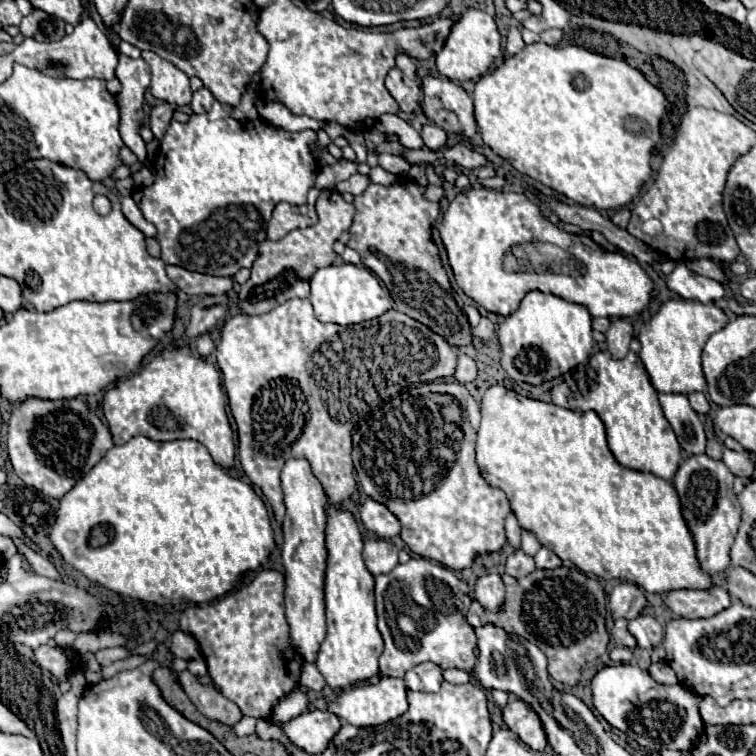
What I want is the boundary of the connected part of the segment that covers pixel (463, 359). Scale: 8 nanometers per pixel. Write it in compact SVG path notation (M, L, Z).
M461 354L459 356L459 362L457 362L457 370L455 370L455 378L457 382L461 384L469 384L473 382L477 376L477 366L475 366L475 360L469 358L467 354Z

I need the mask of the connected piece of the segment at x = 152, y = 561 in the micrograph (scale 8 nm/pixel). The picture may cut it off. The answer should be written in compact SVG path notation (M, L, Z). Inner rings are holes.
M135 436L123 446L113 446L103 460L87 474L79 484L63 496L63 502L59 502L59 516L51 528L51 542L63 556L67 564L83 572L91 582L97 582L117 594L143 600L143 602L153 602L153 604L167 604L167 602L213 602L233 588L239 586L241 576L253 570L259 570L275 550L275 534L271 528L271 518L265 508L265 502L257 496L257 492L251 488L251 484L241 482L239 478L229 476L221 466L217 466L207 452L207 448L195 440L173 440L173 442L155 442L145 436Z

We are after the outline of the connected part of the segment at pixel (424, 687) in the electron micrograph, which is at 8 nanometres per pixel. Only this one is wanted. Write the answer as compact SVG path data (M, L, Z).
M423 662L415 668L411 668L405 676L405 686L409 690L421 690L421 692L437 692L441 682L443 682L443 676L441 676L441 668L437 664L431 664L431 662Z

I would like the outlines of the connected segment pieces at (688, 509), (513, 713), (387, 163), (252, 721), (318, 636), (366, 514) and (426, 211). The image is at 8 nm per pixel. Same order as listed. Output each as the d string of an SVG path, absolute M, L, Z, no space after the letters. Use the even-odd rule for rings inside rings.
M705 454L689 456L677 470L673 484L681 498L683 516L691 528L697 546L697 558L703 570L719 576L729 566L729 548L741 522L741 504L733 494L733 472L721 462Z
M521 698L509 700L509 704L503 708L503 722L533 750L543 752L549 746L545 728L541 724L537 712Z
M387 152L379 154L379 166L383 166L385 170L389 170L391 174L395 174L399 178L405 178L407 172L409 172L409 168L411 168L411 164L405 158L393 156L393 154L387 154Z
M243 717L233 728L240 737L253 734L256 728L256 719L253 717Z
M289 458L281 470L281 488L285 502L283 518L283 568L285 568L285 612L291 628L291 644L299 648L307 662L315 660L315 652L326 637L323 578L325 578L325 506L327 496L321 482L313 476L307 458Z
M367 498L361 506L361 522L363 526L373 532L375 536L383 536L383 538L393 538L399 534L401 524L397 520L397 516L393 512L389 512L389 508L373 498Z
M401 180L391 184L391 186L381 186L381 184L369 184L369 188L355 196L353 200L355 206L355 216L353 216L353 224L349 228L349 242L347 246L353 248L359 256L363 266L367 266L391 292L397 310L427 324L433 332L439 332L451 346L465 346L471 342L471 328L467 324L467 316L461 310L461 306L455 302L453 290L449 286L447 274L443 270L441 258L439 258L439 250L431 240L431 224L435 222L437 214L439 214L439 204L429 202L421 196L421 186L411 182L411 180Z

